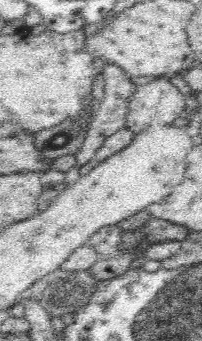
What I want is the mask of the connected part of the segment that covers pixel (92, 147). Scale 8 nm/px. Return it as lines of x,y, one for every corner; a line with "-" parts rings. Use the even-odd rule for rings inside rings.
106,62
102,74
104,80
104,98
97,104
97,112
93,114
92,123
90,124
86,139
84,140
80,151
75,154
78,167
84,166
84,164
95,159
98,150
103,146
106,138
113,136
118,130
126,128
129,100
132,93
135,91
136,85
129,81
130,76
126,76
126,74
122,72
122,68
114,64

